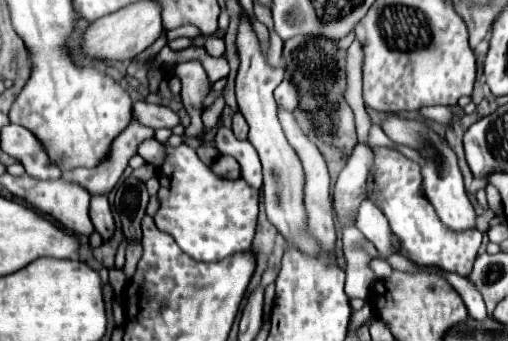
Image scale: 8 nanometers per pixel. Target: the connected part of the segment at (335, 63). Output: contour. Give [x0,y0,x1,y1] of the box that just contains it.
[283,34,357,158]

